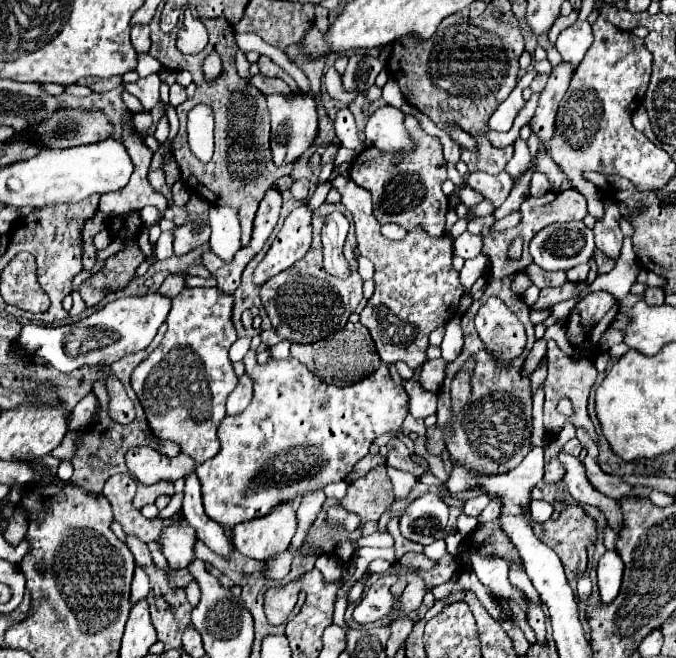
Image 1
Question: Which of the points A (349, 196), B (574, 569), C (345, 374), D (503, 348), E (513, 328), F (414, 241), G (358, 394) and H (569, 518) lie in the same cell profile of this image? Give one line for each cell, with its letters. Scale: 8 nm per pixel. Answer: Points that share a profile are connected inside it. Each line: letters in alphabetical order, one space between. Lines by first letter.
A F
B H
C
D E
G

